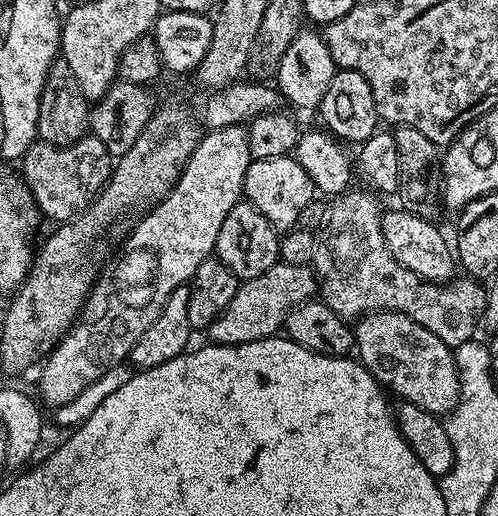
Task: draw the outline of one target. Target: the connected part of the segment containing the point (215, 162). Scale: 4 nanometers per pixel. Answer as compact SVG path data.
M243 124L228 125L225 129L208 129L201 136L198 147L190 155L186 167L180 173L176 186L166 195L164 201L139 218L132 229L120 258L112 265L109 273L101 272L96 279L75 324L64 334L55 349L43 362L44 370L40 373L39 400L50 407L57 407L74 399L94 383L95 380L114 366L128 361L128 353L146 335L146 327L158 319L162 307L179 285L188 285L198 263L213 256L216 251L218 231L222 231L222 219L241 200L244 192L244 172L252 162L248 146L248 130Z

